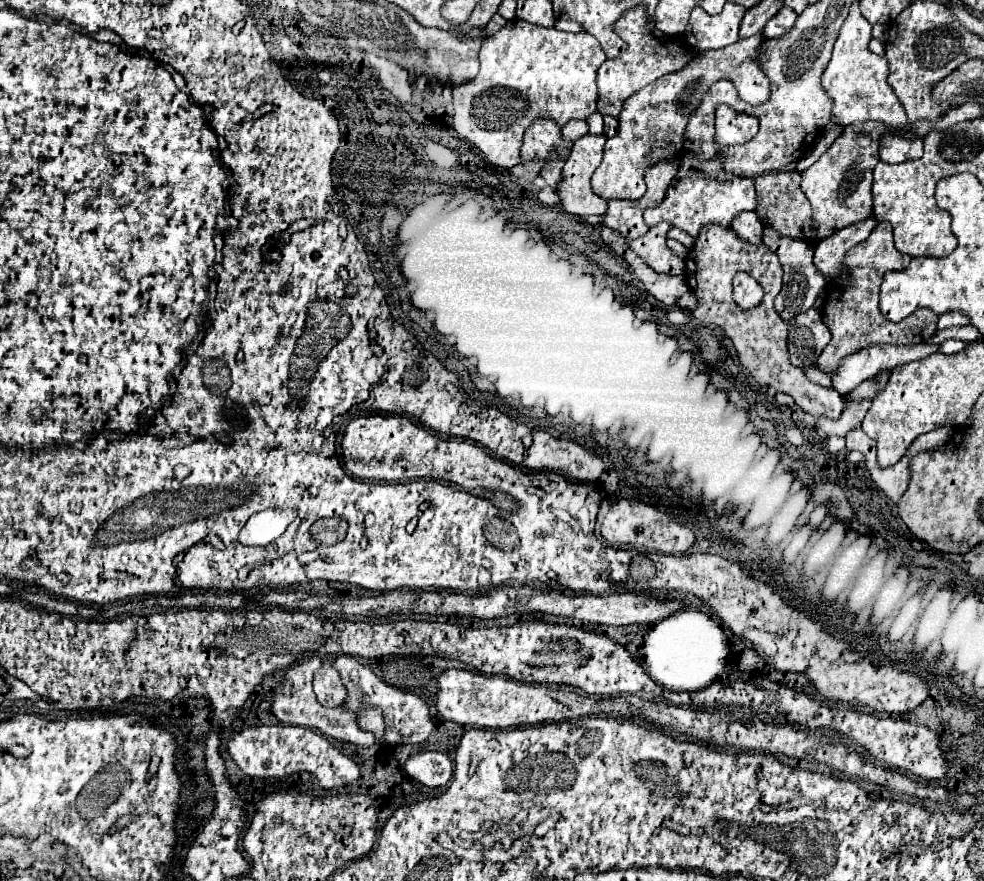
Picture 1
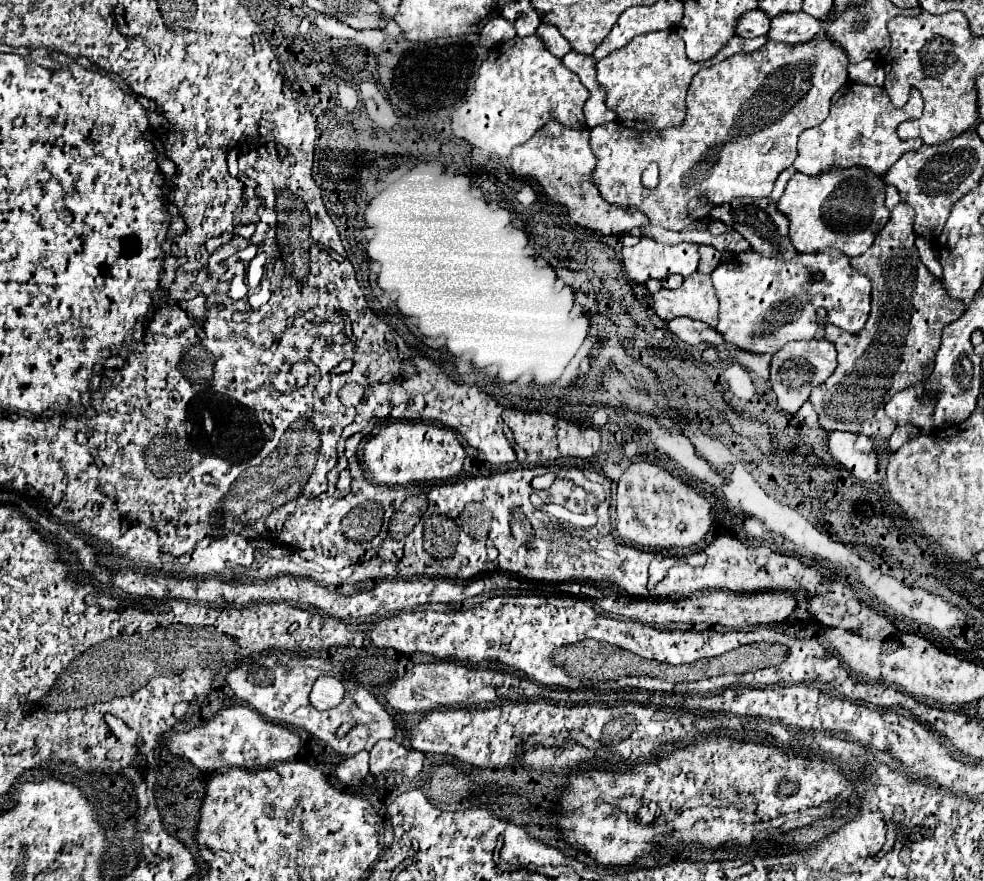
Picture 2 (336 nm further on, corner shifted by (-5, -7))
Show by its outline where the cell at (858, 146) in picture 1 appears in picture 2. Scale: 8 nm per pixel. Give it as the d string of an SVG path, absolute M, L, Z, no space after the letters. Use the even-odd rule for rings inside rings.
M867 168L831 170L821 176L795 174L781 200L779 212L789 218L789 240L797 252L817 252L833 246L849 258L867 252L877 232L887 224L889 210L885 208L885 182Z

